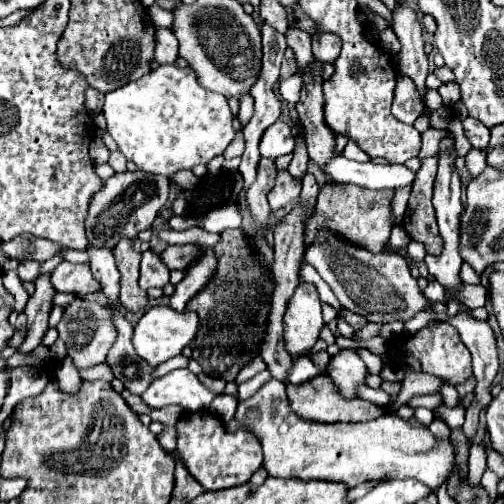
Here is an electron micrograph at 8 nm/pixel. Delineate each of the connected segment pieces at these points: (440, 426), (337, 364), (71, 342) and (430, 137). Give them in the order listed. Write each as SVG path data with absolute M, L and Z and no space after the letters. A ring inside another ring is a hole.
M434 418L434 422L428 426L438 438L440 436L444 436L444 438L450 438L450 432L452 432L452 428L444 422L444 420L440 420L440 418Z
M344 350L328 364L328 376L334 380L334 384L342 390L346 398L354 398L354 386L364 382L366 366L352 350Z
M76 298L66 310L62 320L58 322L58 334L68 346L68 356L74 360L78 368L88 368L104 362L108 350L112 348L112 342L116 340L116 326L112 326L112 314L108 306L102 306L92 300Z
M429 128L421 133L422 147L418 157L420 160L435 156L439 151L439 143L448 134L448 130Z

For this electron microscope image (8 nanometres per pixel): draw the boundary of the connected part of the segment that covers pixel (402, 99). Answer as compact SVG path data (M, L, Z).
M403 74L397 77L392 116L402 122L414 124L414 120L424 112L424 102L416 90L415 83L408 76L401 75Z

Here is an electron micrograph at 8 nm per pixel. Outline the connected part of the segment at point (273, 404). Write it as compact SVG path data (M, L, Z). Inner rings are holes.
M274 378L266 382L254 396L238 402L234 420L244 424L244 428L260 440L264 448L262 468L268 472L268 476L278 476L278 478L296 476L302 480L332 480L332 482L344 482L350 488L366 480L416 478L422 484L436 490L452 474L456 466L454 448L448 440L436 440L426 426L420 426L420 424L410 426L398 414L384 414L370 422L334 422L334 424L308 422L300 418L298 414L292 414L286 386Z

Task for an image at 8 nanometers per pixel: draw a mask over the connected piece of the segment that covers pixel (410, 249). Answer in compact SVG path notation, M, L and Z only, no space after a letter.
M412 240L407 246L406 252L410 258L417 261L423 261L427 254L424 246L421 243L416 242L414 240Z

